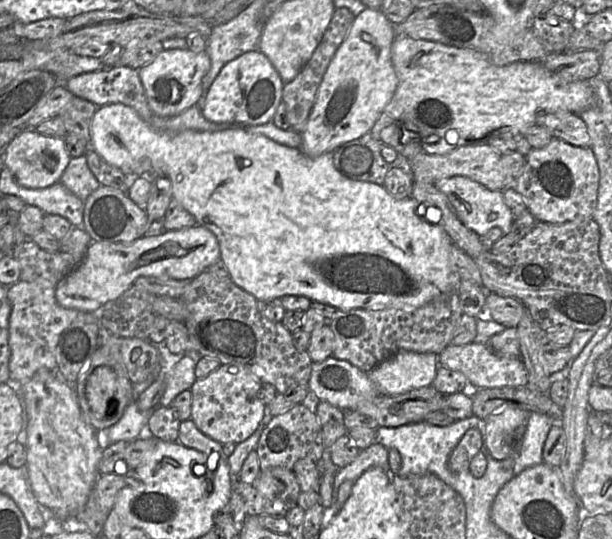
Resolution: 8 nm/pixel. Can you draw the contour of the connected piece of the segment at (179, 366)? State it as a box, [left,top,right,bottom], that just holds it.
[159,351,200,407]

